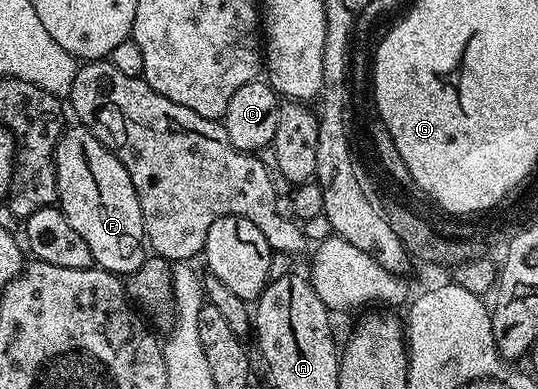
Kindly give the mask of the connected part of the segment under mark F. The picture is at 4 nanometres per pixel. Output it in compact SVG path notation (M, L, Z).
M74 126L74 128L66 127L61 133L55 150L55 170L57 204L67 218L67 222L71 222L73 229L78 232L79 238L87 242L93 255L94 265L118 274L139 270L147 257L145 227L141 203L135 194L135 186L131 186L131 174L127 174L123 162L119 162L119 158L115 158L115 154L111 154L111 150L107 150L107 146L99 142L99 138L95 138L95 134L91 134L86 128Z

